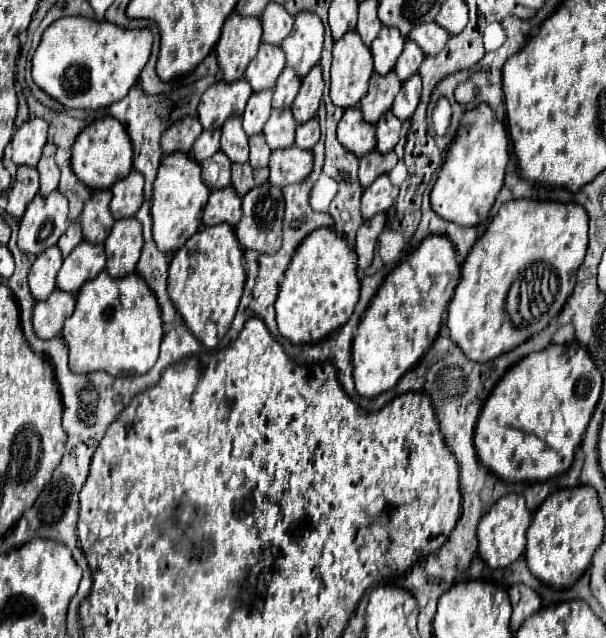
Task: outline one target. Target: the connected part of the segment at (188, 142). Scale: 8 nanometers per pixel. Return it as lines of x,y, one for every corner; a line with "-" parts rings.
183,117
183,119
179,119
161,137
163,153
165,155
175,153
175,151
189,153
193,143
195,143
195,139
201,135
201,131
203,131
203,127
201,127
197,117

